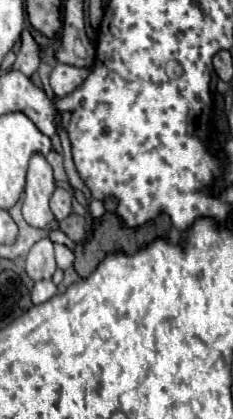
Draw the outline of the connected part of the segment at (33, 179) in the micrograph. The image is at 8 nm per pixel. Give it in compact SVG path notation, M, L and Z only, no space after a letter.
M33 154L29 160L25 202L23 202L23 218L31 226L51 228L51 230L59 226L49 208L49 198L53 190L55 190L55 178L51 164L43 154Z

